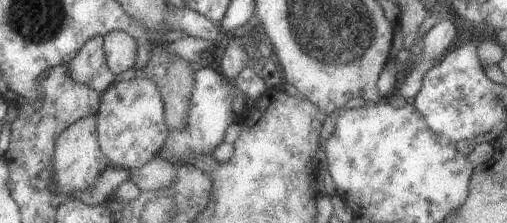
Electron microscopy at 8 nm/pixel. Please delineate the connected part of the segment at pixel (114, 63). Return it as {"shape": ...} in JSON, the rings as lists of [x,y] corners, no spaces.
{"shape":[[[113,30],[104,37],[104,48],[113,73],[123,73],[137,65],[139,44],[140,41],[125,30]]]}

